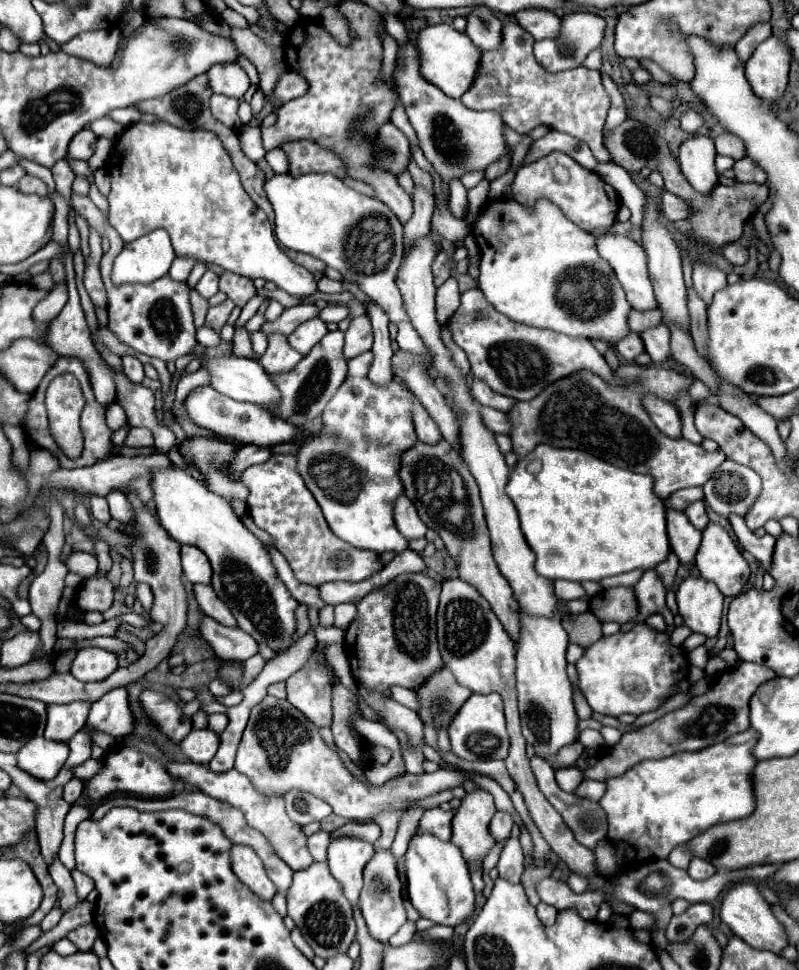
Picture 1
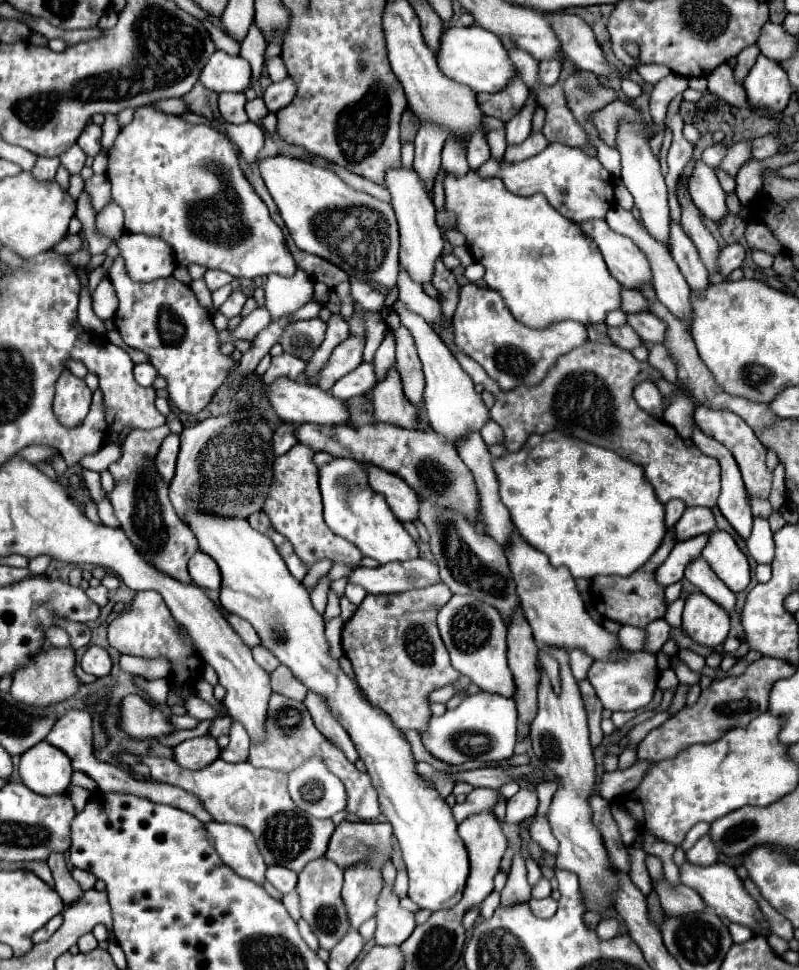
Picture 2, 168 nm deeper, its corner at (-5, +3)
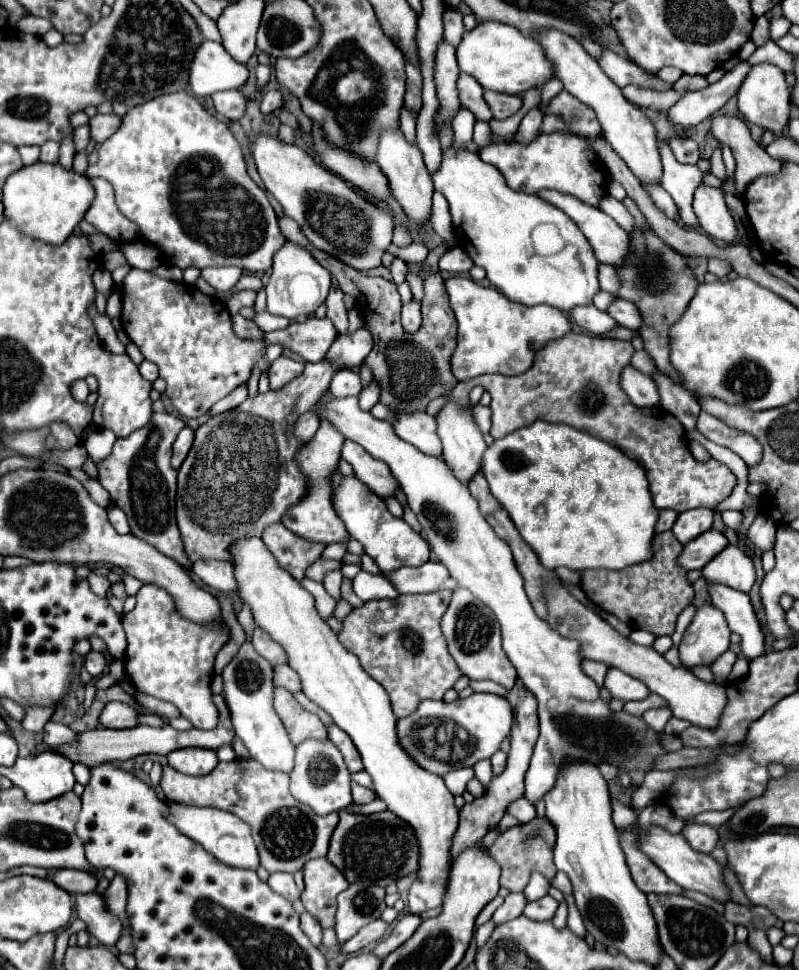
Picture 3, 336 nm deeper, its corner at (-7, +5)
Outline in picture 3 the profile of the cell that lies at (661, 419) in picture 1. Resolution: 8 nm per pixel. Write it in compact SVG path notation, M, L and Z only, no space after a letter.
M631 364L621 372L619 384L635 406L645 408L645 406L657 406L659 404L659 392L657 392L655 382L651 382L651 376L641 374Z

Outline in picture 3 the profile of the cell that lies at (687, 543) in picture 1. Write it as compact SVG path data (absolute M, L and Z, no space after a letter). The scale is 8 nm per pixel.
M709 584L713 606L719 608L731 632L741 636L741 652L747 660L755 660L765 654L765 634L751 606L751 598L745 592L735 592L723 584Z

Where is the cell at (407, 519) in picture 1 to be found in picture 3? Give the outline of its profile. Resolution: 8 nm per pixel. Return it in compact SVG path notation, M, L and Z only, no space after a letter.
M345 440L343 448L341 448L341 458L353 466L355 476L363 484L367 484L377 496L383 496L383 498L393 496L395 490L399 488L395 484L391 470L381 460L371 458L371 454L367 454L359 444Z

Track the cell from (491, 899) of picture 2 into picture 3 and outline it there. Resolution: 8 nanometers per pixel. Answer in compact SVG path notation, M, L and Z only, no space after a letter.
M485 922L483 926L479 926L477 928L477 934L475 934L475 942L477 942L477 950L479 948L483 948L483 942L487 942L487 936L491 936L491 932L493 932L493 922Z

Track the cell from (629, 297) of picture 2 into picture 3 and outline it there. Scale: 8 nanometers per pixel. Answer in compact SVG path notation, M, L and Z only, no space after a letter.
M599 264L599 284L601 284L601 290L607 290L607 292L611 292L613 296L617 296L617 290L619 290L617 270L615 270L613 266Z

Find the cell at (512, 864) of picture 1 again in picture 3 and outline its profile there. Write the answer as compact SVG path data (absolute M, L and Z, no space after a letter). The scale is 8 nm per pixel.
M511 892L511 894L505 898L505 902L495 910L495 914L493 914L491 920L495 922L495 926L501 926L503 922L509 922L511 918L521 916L525 904L527 904L527 900L525 900L525 896L523 896L521 892L519 892L519 894Z

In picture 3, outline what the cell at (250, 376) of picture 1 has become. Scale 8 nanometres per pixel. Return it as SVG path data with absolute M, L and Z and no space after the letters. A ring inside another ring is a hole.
M355 396L333 398L325 404L325 416L345 438L361 444L373 458L383 460L391 468L393 478L407 496L409 508L423 526L423 538L429 542L431 550L447 566L461 588L471 590L495 612L503 632L503 650L515 666L523 686L539 702L539 740L525 776L525 798L535 802L547 794L553 788L559 770L571 760L595 766L609 762L625 772L653 770L655 758L667 754L661 746L659 732L651 730L641 716L631 716L625 710L611 712L609 702L599 696L599 686L581 668L585 658L581 656L579 642L563 638L533 612L509 546L497 538L491 526L487 526L467 484L459 482L441 458L427 456L403 442L395 434L391 422L377 420L371 412L363 412ZM433 516L447 518L449 530L441 532Z

